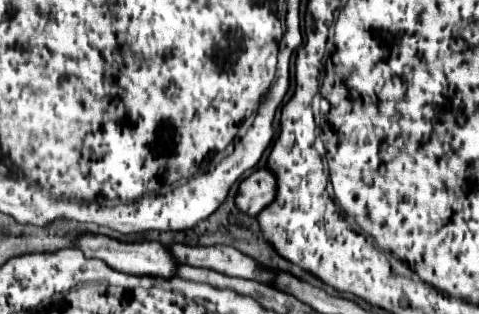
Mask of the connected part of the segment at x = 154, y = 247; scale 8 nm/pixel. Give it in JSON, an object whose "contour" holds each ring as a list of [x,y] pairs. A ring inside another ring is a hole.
{"contour":[[[82,233],[74,239],[72,243],[74,247],[78,247],[86,257],[92,259],[100,259],[106,265],[110,265],[116,271],[122,273],[132,273],[132,275],[160,275],[160,277],[174,277],[176,275],[176,261],[172,259],[172,255],[168,253],[168,249],[160,243],[152,243],[152,241],[134,241],[134,243],[124,243],[118,239],[112,239],[108,235],[94,235],[94,233]]]}

